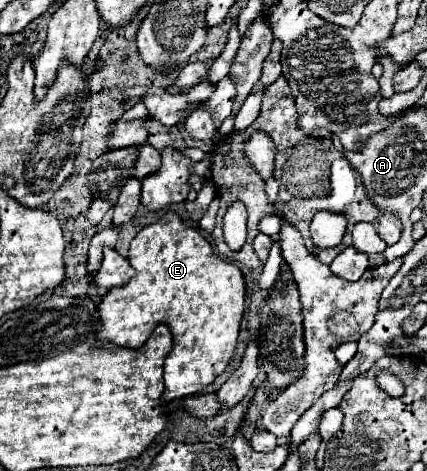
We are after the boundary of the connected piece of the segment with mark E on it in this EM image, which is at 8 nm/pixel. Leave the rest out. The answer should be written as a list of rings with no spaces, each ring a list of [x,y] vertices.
[[[167,211],[161,221],[143,227],[131,241],[127,259],[135,269],[135,277],[125,287],[113,287],[107,291],[107,295],[103,295],[99,303],[99,317],[103,327],[99,329],[97,337],[121,347],[135,349],[149,339],[159,323],[165,323],[173,333],[173,351],[167,356],[164,365],[163,403],[205,389],[219,373],[225,371],[237,345],[245,311],[245,277],[241,269],[235,263],[217,257],[211,243],[197,229],[187,227],[175,211]]]

